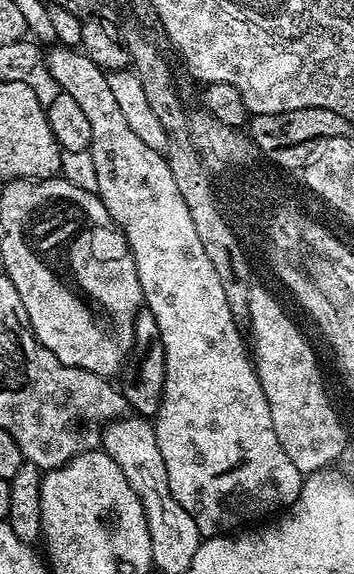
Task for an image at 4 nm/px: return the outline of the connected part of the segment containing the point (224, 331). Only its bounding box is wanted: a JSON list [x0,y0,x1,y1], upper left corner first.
[46,48,301,539]

